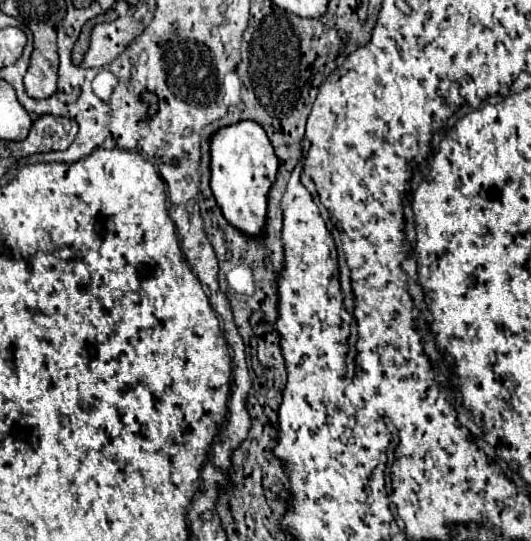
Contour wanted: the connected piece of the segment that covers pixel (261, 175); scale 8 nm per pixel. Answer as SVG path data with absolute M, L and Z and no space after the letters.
M238 121L210 137L210 189L224 217L246 235L260 235L266 221L268 191L276 181L278 159L266 131L256 121Z

